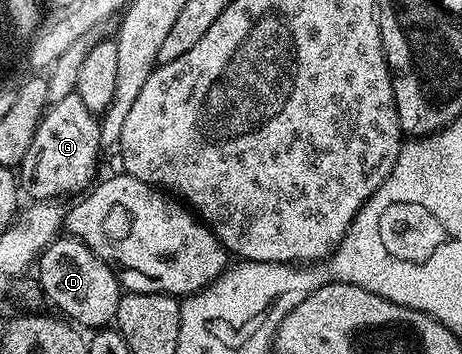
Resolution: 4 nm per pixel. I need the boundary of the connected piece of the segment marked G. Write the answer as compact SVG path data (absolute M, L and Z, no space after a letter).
M77 92L52 102L42 114L35 139L31 139L31 147L27 147L19 166L19 185L24 196L26 193L33 201L52 201L84 194L98 176L101 152L98 116L87 111Z

